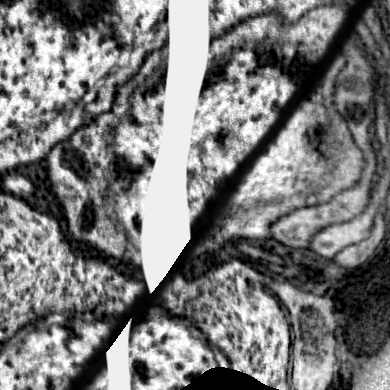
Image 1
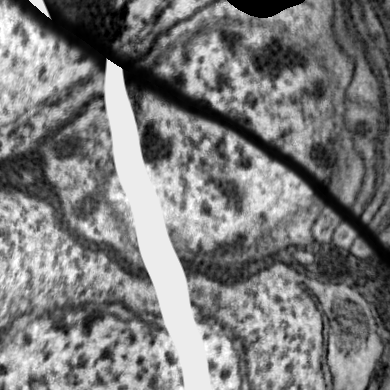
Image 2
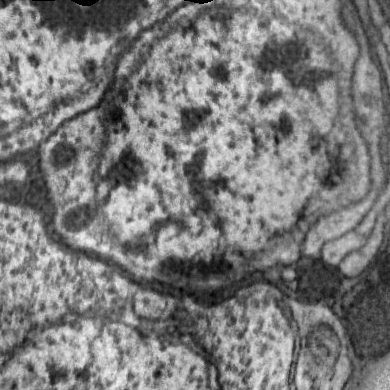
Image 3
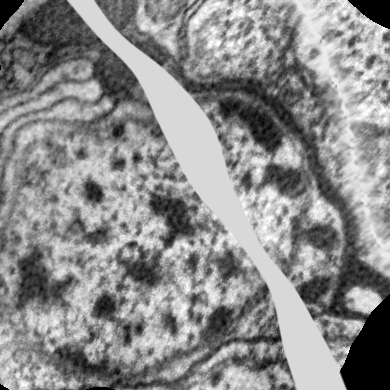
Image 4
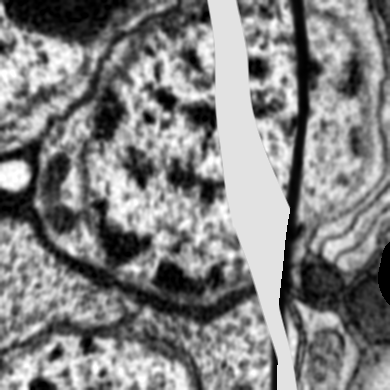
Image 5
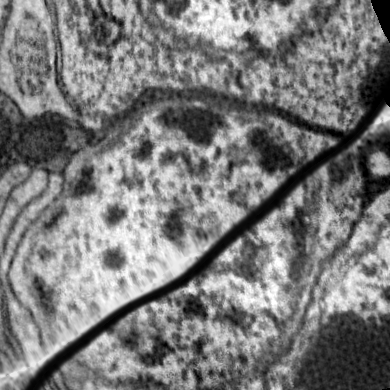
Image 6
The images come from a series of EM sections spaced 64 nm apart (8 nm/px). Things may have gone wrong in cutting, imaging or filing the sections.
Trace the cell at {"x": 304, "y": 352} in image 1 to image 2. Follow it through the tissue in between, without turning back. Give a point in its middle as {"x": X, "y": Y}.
{"x": 355, "y": 345}

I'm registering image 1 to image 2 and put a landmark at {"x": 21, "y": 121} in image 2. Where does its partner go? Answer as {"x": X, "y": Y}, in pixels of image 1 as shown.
{"x": 13, "y": 127}

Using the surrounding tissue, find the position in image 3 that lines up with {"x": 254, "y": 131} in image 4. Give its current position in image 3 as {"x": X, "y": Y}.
{"x": 190, "y": 264}

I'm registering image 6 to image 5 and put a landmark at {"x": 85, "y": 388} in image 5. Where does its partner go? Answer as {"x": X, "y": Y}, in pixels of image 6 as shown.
{"x": 248, "y": 1}

